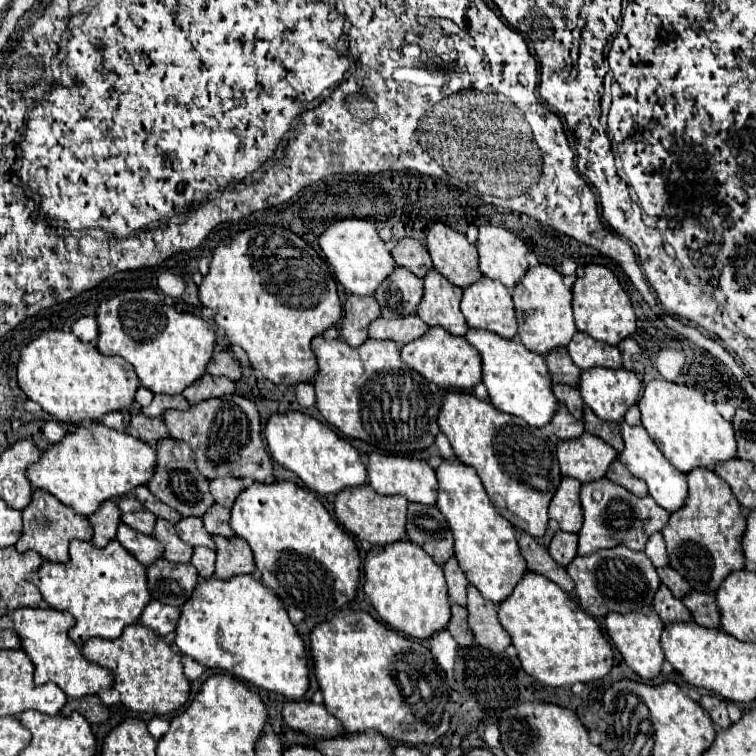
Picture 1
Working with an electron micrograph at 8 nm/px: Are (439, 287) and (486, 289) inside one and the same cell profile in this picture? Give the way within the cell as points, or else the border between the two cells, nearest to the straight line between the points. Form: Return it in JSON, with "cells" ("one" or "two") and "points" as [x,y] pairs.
{"cells":"two","points":[[464,289],[463,297],[460,303],[460,309],[470,329]]}

